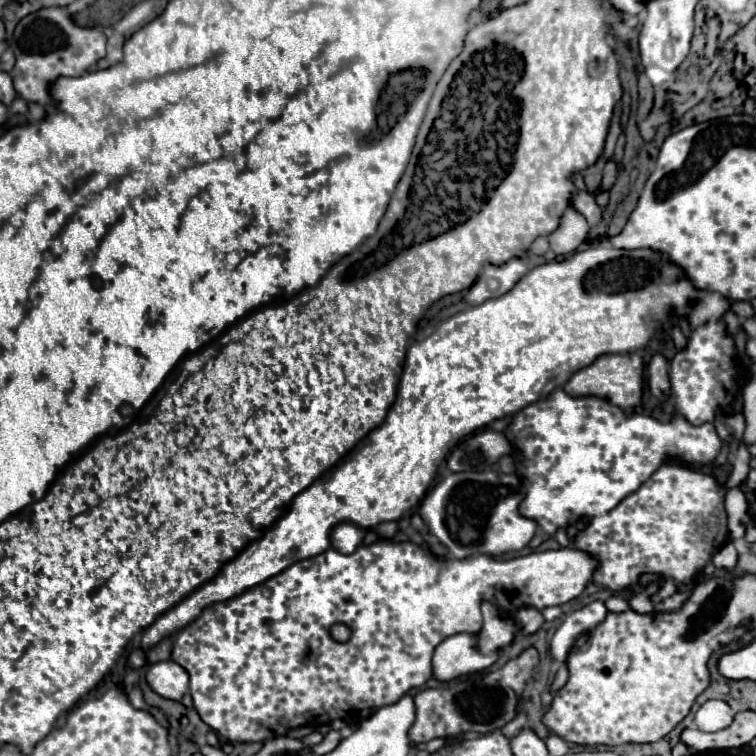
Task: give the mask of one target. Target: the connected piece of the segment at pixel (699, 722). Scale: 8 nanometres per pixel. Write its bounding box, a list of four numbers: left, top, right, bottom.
[696,700,734,732]

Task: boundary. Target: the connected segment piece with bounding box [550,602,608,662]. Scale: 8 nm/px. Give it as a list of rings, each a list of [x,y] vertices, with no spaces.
[[[592,602],[576,612],[570,612],[552,638],[552,646],[550,646],[552,656],[558,662],[564,662],[574,640],[580,634],[584,634],[586,630],[594,630],[606,618],[606,614],[608,614],[608,610],[606,610],[604,602]]]

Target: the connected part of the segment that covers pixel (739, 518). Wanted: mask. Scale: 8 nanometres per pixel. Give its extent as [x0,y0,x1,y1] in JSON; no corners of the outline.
[726,488,750,540]

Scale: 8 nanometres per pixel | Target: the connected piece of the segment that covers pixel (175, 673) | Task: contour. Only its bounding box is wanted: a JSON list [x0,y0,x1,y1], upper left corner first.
[146,660,188,700]

